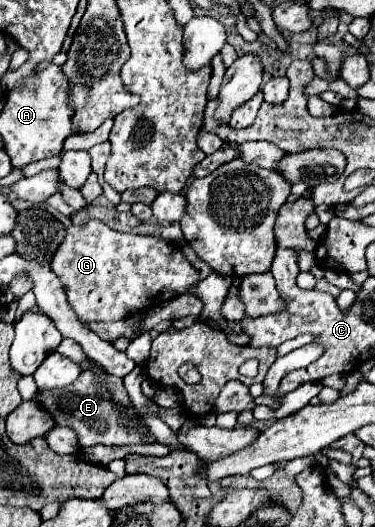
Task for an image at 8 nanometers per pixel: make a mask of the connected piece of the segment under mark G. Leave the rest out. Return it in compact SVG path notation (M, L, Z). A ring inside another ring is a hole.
M88 220L86 224L72 224L66 228L66 238L56 248L52 256L52 270L60 278L68 304L72 304L72 310L78 314L84 322L116 322L124 320L134 312L146 310L154 304L172 300L180 294L186 294L192 284L198 282L198 272L190 266L190 262L182 256L180 248L164 242L156 236L134 236L134 234L122 234L112 228L104 228L100 220Z

